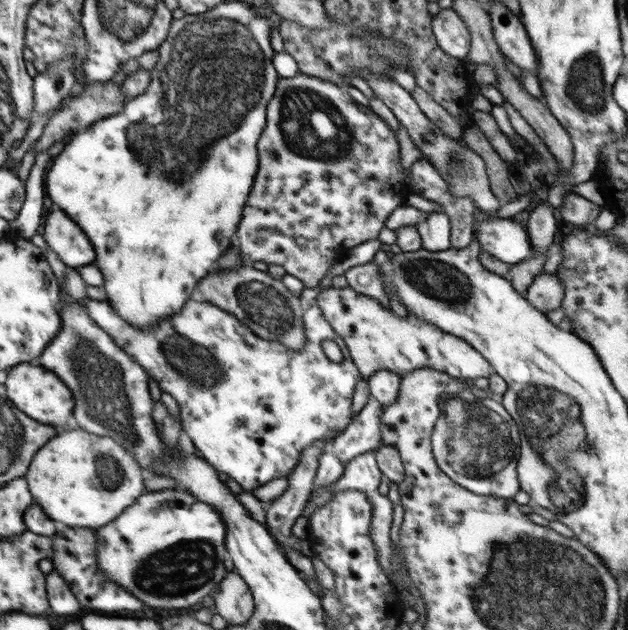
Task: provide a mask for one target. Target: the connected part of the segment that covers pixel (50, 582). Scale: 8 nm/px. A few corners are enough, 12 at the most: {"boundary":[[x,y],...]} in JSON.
{"boundary":[[56,569],[45,575],[51,612],[74,614],[82,606]]}

